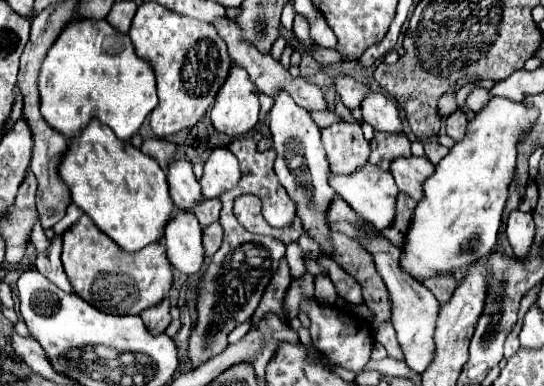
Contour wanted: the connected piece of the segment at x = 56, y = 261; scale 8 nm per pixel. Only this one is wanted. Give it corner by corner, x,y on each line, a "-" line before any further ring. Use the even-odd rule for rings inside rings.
56,235
52,239
52,249
48,249
48,253
44,253
44,257
36,259
36,269
54,285
58,285
64,293
74,293
64,269
62,269
62,261
60,261
60,251
62,251
62,237

